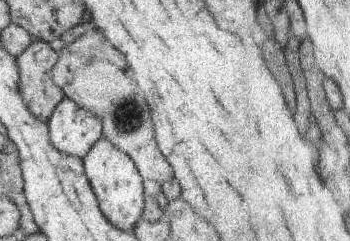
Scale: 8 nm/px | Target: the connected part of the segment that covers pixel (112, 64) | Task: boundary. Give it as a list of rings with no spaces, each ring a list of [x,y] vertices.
[[[87,30],[87,34],[67,43],[61,52],[55,68],[51,70],[53,82],[80,107],[102,120],[102,136],[119,150],[127,152],[139,170],[143,180],[157,180],[159,184],[173,178],[171,166],[165,162],[155,146],[151,112],[145,104],[143,94],[135,88],[135,80],[127,76],[127,64],[100,30]]]

